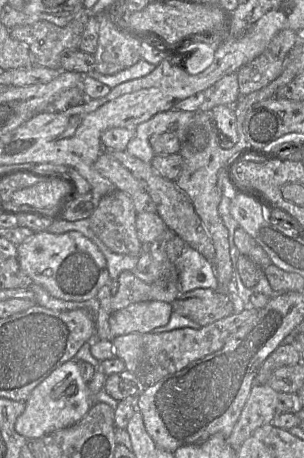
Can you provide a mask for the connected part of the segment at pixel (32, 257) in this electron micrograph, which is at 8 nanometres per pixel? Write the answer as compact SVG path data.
M77 231L53 234L37 232L17 245L17 259L21 270L33 283L42 286L51 296L66 301L95 299L111 278L104 255L98 247Z

